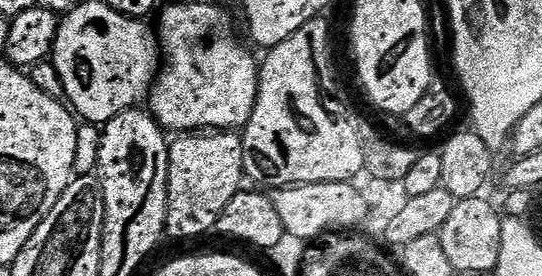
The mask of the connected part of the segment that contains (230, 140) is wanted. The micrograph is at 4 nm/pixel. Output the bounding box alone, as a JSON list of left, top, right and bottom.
[166,130,245,239]

